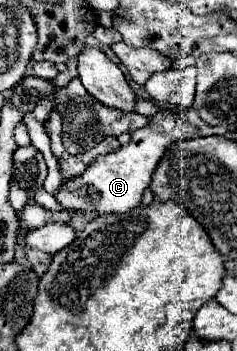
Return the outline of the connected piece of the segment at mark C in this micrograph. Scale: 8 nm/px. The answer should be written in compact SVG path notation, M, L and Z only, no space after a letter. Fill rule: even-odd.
M162 110L162 114L156 114L148 122L148 126L136 130L132 134L132 140L126 146L120 146L116 152L98 156L88 170L84 170L80 176L64 180L60 190L54 194L56 202L62 206L66 212L98 212L98 214L108 214L108 212L128 212L140 204L142 192L150 186L150 178L154 174L154 168L158 166L164 150L172 146L172 142L180 138L196 138L198 130L192 128L190 124L180 124L174 120L176 114L170 110Z

